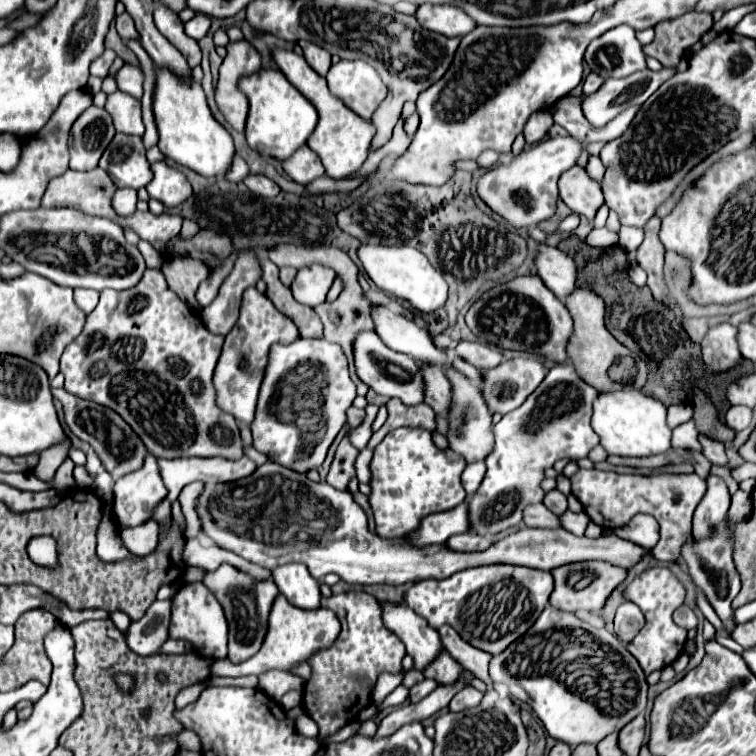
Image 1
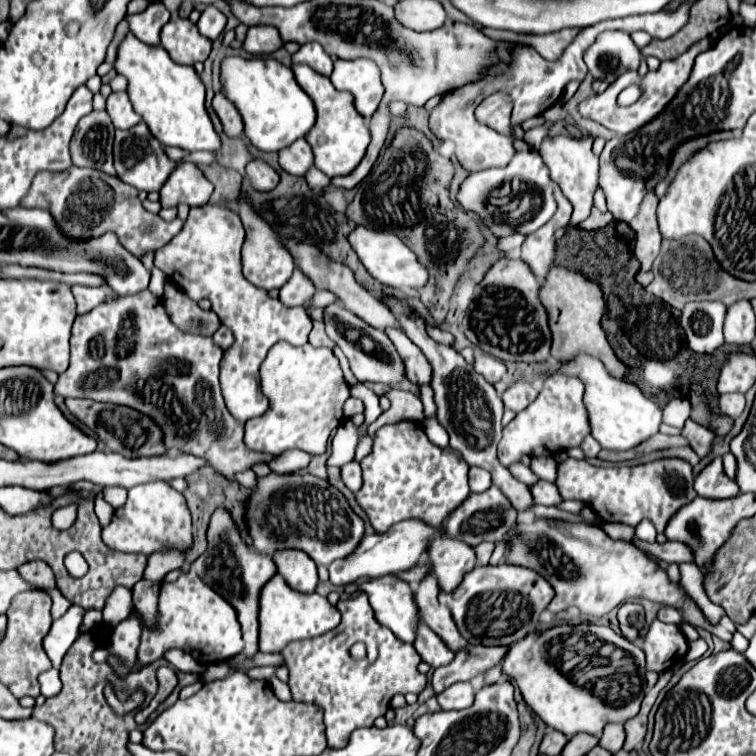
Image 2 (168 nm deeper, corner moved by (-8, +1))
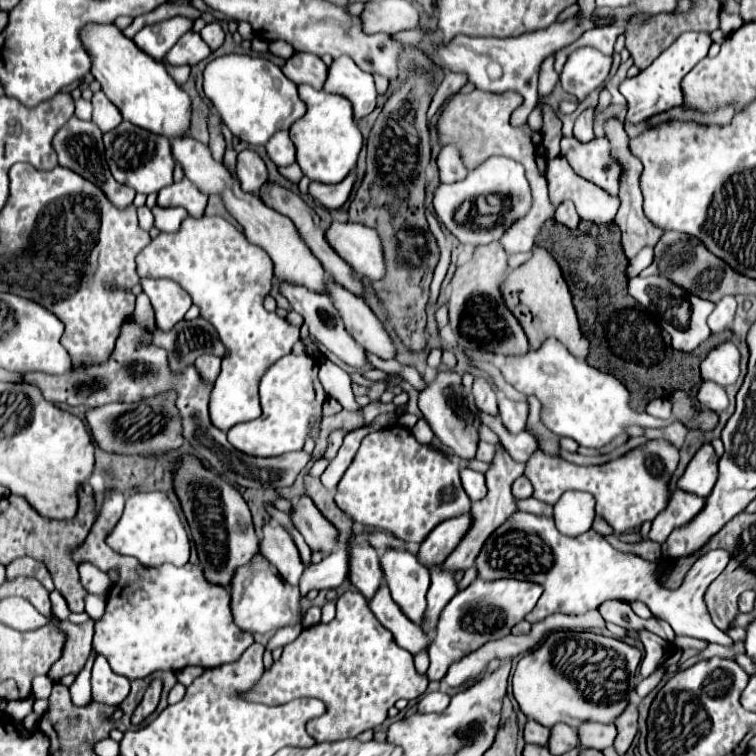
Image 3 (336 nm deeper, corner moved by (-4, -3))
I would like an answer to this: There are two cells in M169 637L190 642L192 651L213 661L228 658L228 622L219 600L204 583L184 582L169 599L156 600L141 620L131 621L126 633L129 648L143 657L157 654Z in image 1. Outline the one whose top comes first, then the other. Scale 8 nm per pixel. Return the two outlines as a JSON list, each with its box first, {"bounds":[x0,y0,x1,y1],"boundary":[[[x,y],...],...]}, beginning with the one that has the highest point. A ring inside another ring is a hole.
[{"bounds":[168,583,228,660],"boundary":[[[183,583],[173,594],[168,637],[190,642],[192,651],[214,660],[228,658],[228,622],[223,607],[204,583]]]},{"bounds":[126,596,173,657],"boundary":[[[173,596],[167,600],[156,600],[141,620],[131,621],[126,638],[127,645],[133,652],[143,657],[152,656],[169,640],[172,601]]]}]

